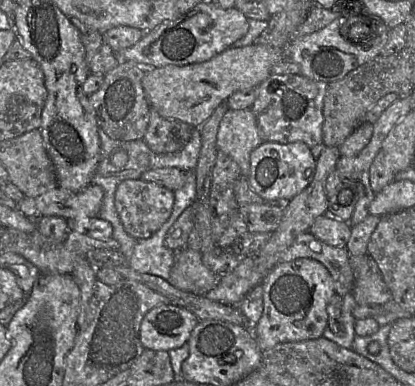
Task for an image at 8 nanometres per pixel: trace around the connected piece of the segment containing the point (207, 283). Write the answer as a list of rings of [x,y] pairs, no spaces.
[[[188,247],[174,252],[174,264],[168,279],[171,285],[196,295],[205,295],[218,286],[221,275],[203,264],[200,252]]]

